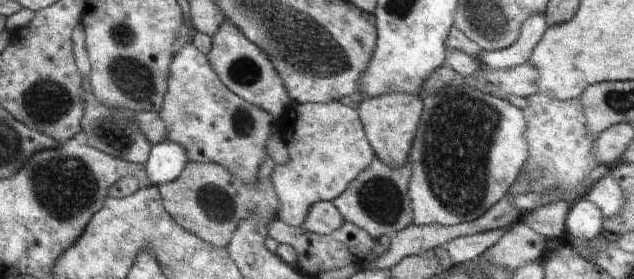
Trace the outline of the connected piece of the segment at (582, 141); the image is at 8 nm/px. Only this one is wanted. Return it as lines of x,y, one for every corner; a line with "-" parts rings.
542,92
526,97
529,106
522,109
527,127
525,139
530,147
523,169
535,182
529,192
551,192
562,188
577,192
587,176
598,166
594,145
598,135
588,130
586,115
580,98
560,100
553,92

